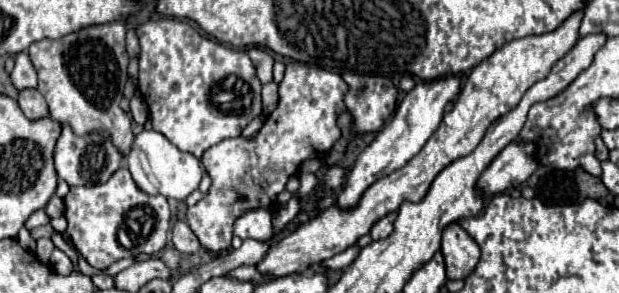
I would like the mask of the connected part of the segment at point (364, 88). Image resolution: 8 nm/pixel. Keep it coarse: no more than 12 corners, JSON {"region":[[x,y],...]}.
{"region":[[343,74],[351,134],[379,132],[395,110],[389,78]]}

